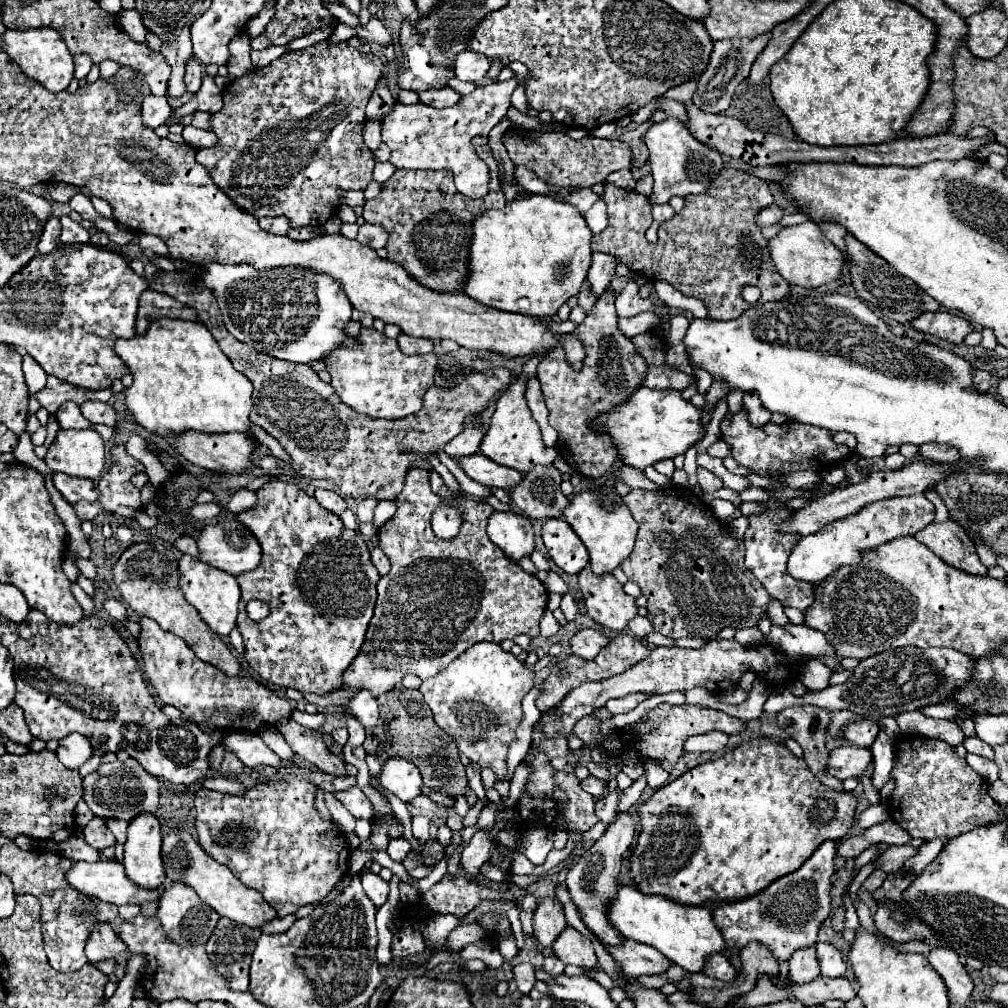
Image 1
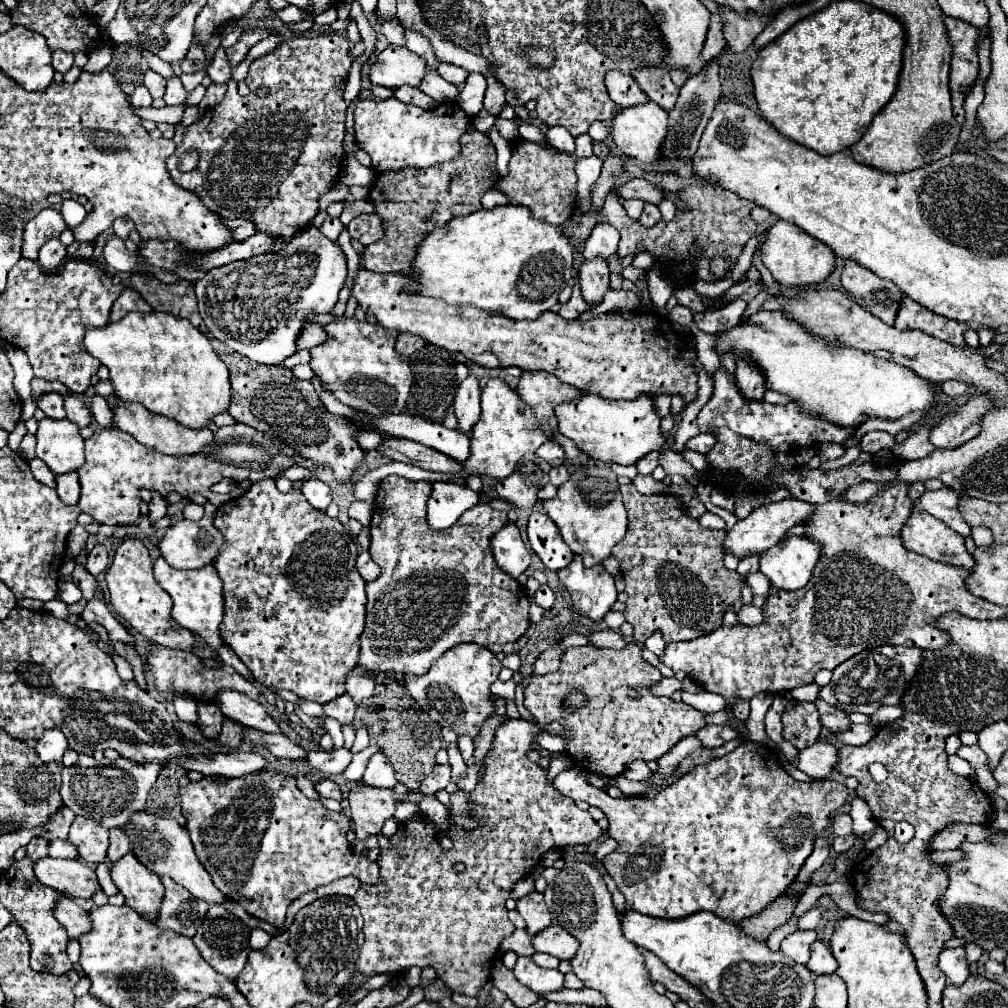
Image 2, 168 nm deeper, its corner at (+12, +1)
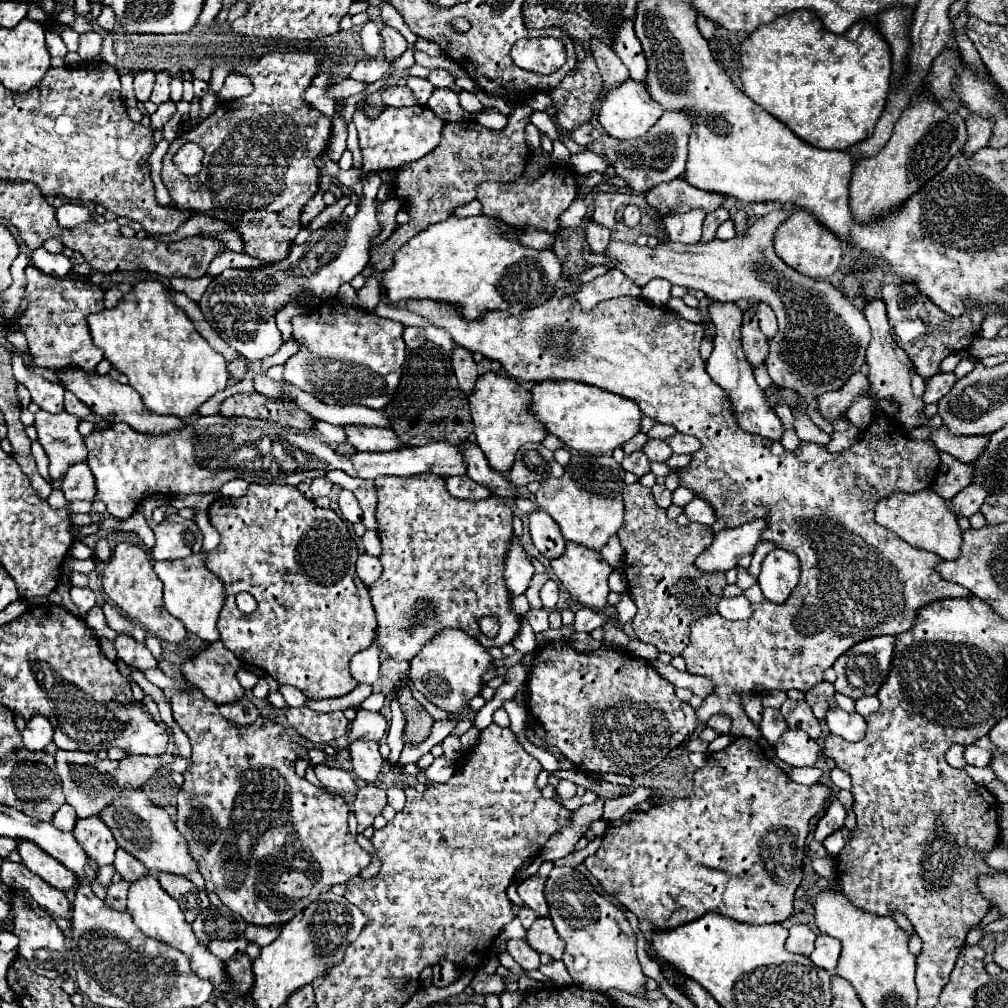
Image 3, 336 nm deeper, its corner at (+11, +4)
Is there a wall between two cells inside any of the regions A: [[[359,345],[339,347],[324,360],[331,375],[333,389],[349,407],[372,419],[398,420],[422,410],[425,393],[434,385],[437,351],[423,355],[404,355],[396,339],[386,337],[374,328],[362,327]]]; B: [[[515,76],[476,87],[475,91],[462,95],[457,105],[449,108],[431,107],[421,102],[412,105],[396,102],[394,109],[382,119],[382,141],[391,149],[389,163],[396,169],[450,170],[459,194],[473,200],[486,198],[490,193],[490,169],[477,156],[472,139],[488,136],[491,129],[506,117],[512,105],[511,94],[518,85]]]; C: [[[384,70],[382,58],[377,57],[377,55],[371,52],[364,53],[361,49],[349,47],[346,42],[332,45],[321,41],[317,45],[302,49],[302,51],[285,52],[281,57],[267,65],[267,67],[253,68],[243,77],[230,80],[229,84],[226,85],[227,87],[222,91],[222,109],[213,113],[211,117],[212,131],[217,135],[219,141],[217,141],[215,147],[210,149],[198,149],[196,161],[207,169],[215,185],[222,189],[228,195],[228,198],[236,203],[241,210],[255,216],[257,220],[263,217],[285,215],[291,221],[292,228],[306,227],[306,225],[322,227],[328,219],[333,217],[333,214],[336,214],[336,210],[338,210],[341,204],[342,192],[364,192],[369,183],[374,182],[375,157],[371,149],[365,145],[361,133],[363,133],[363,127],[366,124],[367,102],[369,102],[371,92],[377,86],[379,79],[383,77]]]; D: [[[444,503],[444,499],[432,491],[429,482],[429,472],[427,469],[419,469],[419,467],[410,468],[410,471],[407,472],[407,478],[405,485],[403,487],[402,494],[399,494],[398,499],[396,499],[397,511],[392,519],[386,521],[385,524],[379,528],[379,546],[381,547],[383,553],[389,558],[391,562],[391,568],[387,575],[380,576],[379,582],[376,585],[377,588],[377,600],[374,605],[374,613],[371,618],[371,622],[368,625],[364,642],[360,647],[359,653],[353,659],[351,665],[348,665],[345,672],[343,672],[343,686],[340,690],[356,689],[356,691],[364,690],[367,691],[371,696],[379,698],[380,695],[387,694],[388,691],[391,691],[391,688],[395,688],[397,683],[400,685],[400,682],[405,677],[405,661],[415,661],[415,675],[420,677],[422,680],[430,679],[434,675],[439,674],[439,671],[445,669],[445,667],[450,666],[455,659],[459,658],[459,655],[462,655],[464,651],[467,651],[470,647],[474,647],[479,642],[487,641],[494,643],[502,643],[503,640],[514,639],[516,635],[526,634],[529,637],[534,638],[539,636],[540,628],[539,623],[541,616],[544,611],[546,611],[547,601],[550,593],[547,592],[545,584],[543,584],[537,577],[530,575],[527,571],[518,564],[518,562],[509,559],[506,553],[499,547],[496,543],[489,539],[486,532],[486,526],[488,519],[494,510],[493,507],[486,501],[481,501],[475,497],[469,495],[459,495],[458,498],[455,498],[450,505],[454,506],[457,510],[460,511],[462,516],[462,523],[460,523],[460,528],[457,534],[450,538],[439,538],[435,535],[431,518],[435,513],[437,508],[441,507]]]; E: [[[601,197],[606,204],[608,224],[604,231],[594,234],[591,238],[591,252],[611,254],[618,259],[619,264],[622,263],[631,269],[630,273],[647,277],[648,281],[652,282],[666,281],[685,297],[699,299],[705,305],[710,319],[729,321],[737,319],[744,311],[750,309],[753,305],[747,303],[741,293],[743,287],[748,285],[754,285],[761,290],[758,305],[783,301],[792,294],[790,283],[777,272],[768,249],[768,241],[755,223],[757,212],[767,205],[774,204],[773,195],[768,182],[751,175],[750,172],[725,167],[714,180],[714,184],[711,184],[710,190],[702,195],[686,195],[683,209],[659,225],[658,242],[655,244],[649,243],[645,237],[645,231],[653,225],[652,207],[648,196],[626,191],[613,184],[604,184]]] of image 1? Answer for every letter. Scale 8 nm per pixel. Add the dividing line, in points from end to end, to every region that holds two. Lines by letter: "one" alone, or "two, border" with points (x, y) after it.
A: one
B: one
C: one
D: one
E: one

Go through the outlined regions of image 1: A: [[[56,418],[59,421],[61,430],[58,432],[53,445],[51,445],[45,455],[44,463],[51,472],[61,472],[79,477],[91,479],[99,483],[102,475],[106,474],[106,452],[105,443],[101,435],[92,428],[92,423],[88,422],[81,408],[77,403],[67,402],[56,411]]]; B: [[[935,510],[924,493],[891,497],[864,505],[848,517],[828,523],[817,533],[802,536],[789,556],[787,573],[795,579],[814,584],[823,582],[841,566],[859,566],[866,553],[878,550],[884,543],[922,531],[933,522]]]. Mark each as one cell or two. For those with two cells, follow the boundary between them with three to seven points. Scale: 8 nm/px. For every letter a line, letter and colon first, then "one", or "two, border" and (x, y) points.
A: two, border (91, 428), (76, 429), (61, 429)
B: one

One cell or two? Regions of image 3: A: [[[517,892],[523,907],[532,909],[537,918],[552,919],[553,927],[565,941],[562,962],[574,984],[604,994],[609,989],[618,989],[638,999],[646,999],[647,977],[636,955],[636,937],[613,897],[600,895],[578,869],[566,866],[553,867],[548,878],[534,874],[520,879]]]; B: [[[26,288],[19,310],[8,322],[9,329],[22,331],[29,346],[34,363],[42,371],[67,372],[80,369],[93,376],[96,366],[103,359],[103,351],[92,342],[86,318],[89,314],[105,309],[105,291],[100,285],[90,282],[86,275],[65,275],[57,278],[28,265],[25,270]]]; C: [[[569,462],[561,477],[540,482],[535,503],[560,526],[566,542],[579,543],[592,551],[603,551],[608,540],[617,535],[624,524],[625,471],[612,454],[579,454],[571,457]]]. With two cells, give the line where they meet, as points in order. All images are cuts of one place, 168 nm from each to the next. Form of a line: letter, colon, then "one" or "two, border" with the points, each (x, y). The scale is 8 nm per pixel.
A: two, border (547, 878), (543, 888), (543, 895), (549, 916)
B: one
C: one

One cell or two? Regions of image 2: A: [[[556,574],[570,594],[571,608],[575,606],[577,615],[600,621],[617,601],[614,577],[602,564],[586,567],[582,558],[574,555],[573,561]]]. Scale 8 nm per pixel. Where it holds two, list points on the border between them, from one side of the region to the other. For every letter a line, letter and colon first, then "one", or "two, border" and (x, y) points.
A: one

